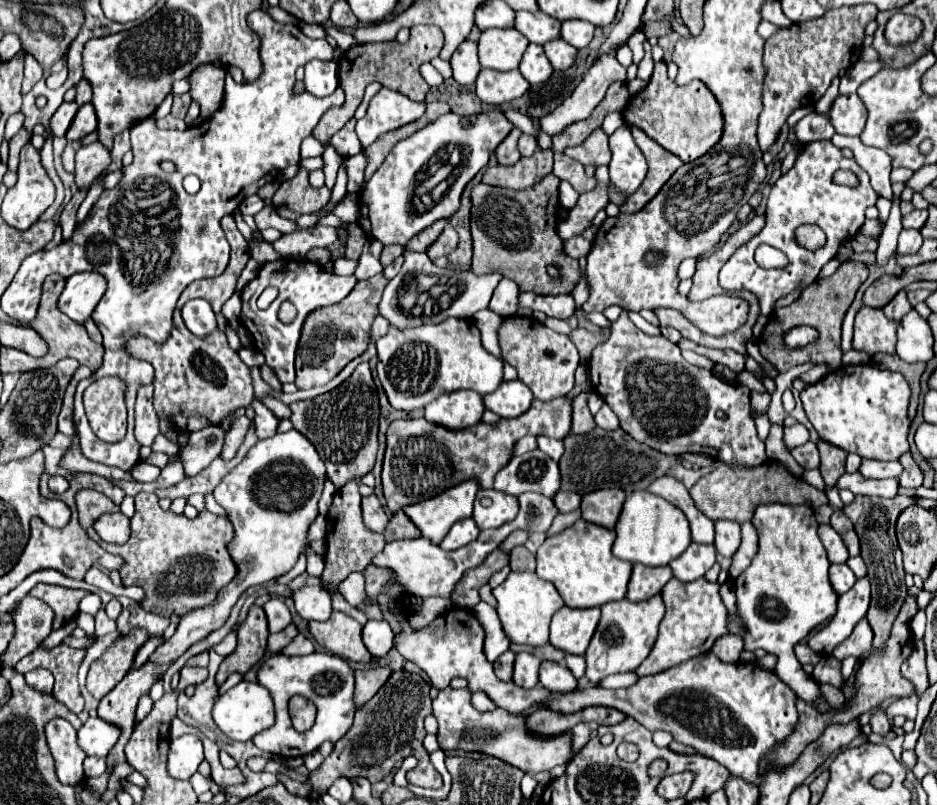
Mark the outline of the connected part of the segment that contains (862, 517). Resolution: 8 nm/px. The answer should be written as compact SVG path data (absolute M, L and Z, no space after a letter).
M855 496L855 502L845 506L845 516L853 522L855 532L861 542L861 558L867 564L869 580L871 580L871 606L867 612L867 620L875 632L873 638L873 652L879 652L889 638L891 626L905 602L907 586L905 586L905 572L901 562L899 544L895 538L895 520L907 508L915 504L909 496L895 496L895 498L869 498L869 496Z

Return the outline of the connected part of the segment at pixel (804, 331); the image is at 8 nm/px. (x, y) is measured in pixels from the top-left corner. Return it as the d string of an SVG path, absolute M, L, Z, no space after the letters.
M797 326L793 330L789 330L785 334L785 342L787 346L791 348L799 348L799 346L805 346L809 342L813 342L817 338L817 332L813 328L807 328L807 326Z

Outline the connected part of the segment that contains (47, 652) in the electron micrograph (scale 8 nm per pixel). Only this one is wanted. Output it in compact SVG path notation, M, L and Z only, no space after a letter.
M59 644L55 648L37 648L35 652L19 660L15 670L25 674L33 668L47 668L55 676L53 696L61 704L65 704L71 712L79 714L83 710L83 698L79 694L77 670L83 656L85 656L85 650L81 648L75 650L65 644Z

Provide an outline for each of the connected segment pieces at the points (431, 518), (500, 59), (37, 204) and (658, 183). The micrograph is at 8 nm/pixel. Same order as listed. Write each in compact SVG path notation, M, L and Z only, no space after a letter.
M467 480L435 498L407 506L403 512L409 516L409 520L413 520L421 536L429 538L433 544L439 544L457 520L469 518L473 514L477 490L479 484Z
M515 28L485 30L479 38L479 62L491 70L513 70L519 66L527 44L529 40Z
M27 144L21 150L21 164L19 164L19 180L13 188L7 190L3 204L1 204L1 216L3 220L17 228L17 230L27 230L31 224L35 224L39 220L39 216L53 204L55 200L55 186L49 180L45 168L41 166L39 160L39 150L33 144Z
M631 128L633 140L639 146L639 150L645 154L647 160L647 176L643 180L643 184L639 186L639 190L635 190L627 202L621 206L623 214L633 214L639 212L649 200L655 198L655 194L663 188L663 184L671 178L671 174L683 164L679 158L671 156L671 152L667 152L665 148L659 148L659 144L655 144L651 138L643 136L643 132L639 132L639 128Z

